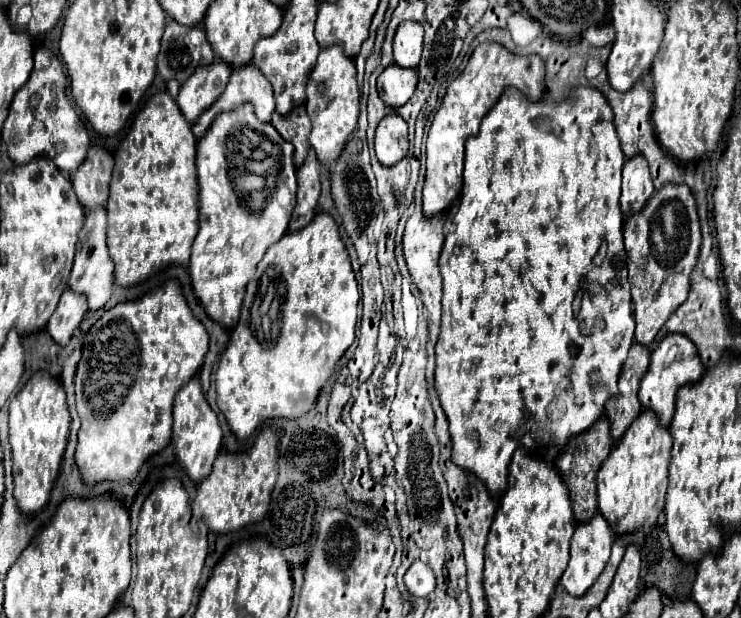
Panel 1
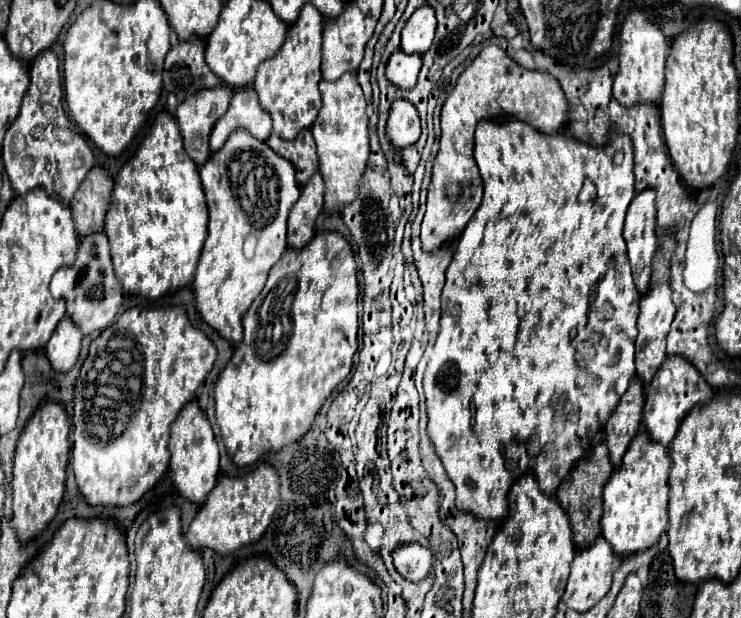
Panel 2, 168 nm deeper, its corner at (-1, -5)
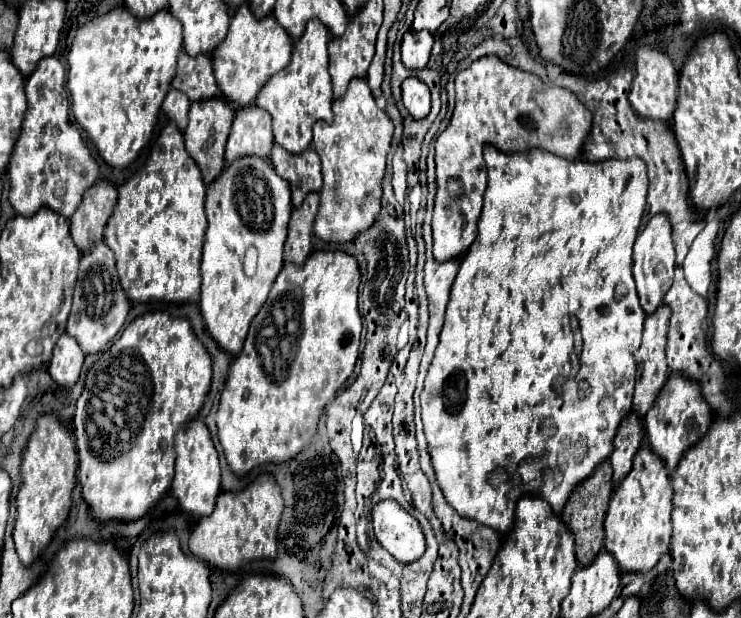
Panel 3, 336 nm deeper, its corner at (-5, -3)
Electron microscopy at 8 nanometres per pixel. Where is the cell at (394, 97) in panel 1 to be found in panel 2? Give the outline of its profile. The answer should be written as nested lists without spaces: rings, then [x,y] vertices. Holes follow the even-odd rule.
[[[396,50],[386,66],[386,76],[392,84],[400,88],[412,88],[416,84],[418,72],[422,68],[422,56],[420,54],[406,54],[402,50]]]

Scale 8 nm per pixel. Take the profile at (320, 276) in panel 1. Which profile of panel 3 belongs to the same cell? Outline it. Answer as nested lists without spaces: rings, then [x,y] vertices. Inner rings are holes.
[[[318,250],[308,256],[304,266],[286,262],[280,270],[268,300],[254,316],[240,356],[234,358],[226,386],[220,394],[216,412],[218,438],[224,456],[234,474],[244,476],[254,466],[266,462],[284,462],[294,458],[316,434],[318,420],[326,402],[354,372],[362,334],[362,316],[358,312],[360,268],[352,254]]]

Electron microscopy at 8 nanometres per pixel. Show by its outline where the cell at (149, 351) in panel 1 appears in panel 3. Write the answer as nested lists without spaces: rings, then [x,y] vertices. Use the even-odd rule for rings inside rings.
[[[166,312],[136,316],[120,338],[94,362],[76,404],[72,434],[78,448],[82,496],[100,522],[136,520],[170,488],[174,478],[174,436],[182,424],[198,414],[210,390],[210,378],[212,358],[196,334],[192,334],[190,322],[186,318],[172,318]]]

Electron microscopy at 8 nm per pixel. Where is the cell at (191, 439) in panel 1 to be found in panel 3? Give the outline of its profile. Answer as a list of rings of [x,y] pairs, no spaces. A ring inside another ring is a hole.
[[[200,418],[190,420],[184,428],[178,430],[174,438],[174,450],[176,474],[172,480],[172,492],[178,498],[180,508],[198,518],[208,516],[214,510],[216,496],[220,494],[220,462],[208,426]]]

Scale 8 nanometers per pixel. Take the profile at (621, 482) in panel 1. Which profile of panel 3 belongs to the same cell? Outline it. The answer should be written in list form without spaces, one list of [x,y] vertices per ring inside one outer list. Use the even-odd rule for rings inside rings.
[[[642,446],[630,474],[614,488],[606,512],[606,542],[604,548],[620,564],[622,572],[648,572],[670,546],[670,514],[672,514],[672,484],[662,458],[656,458],[648,446]]]

